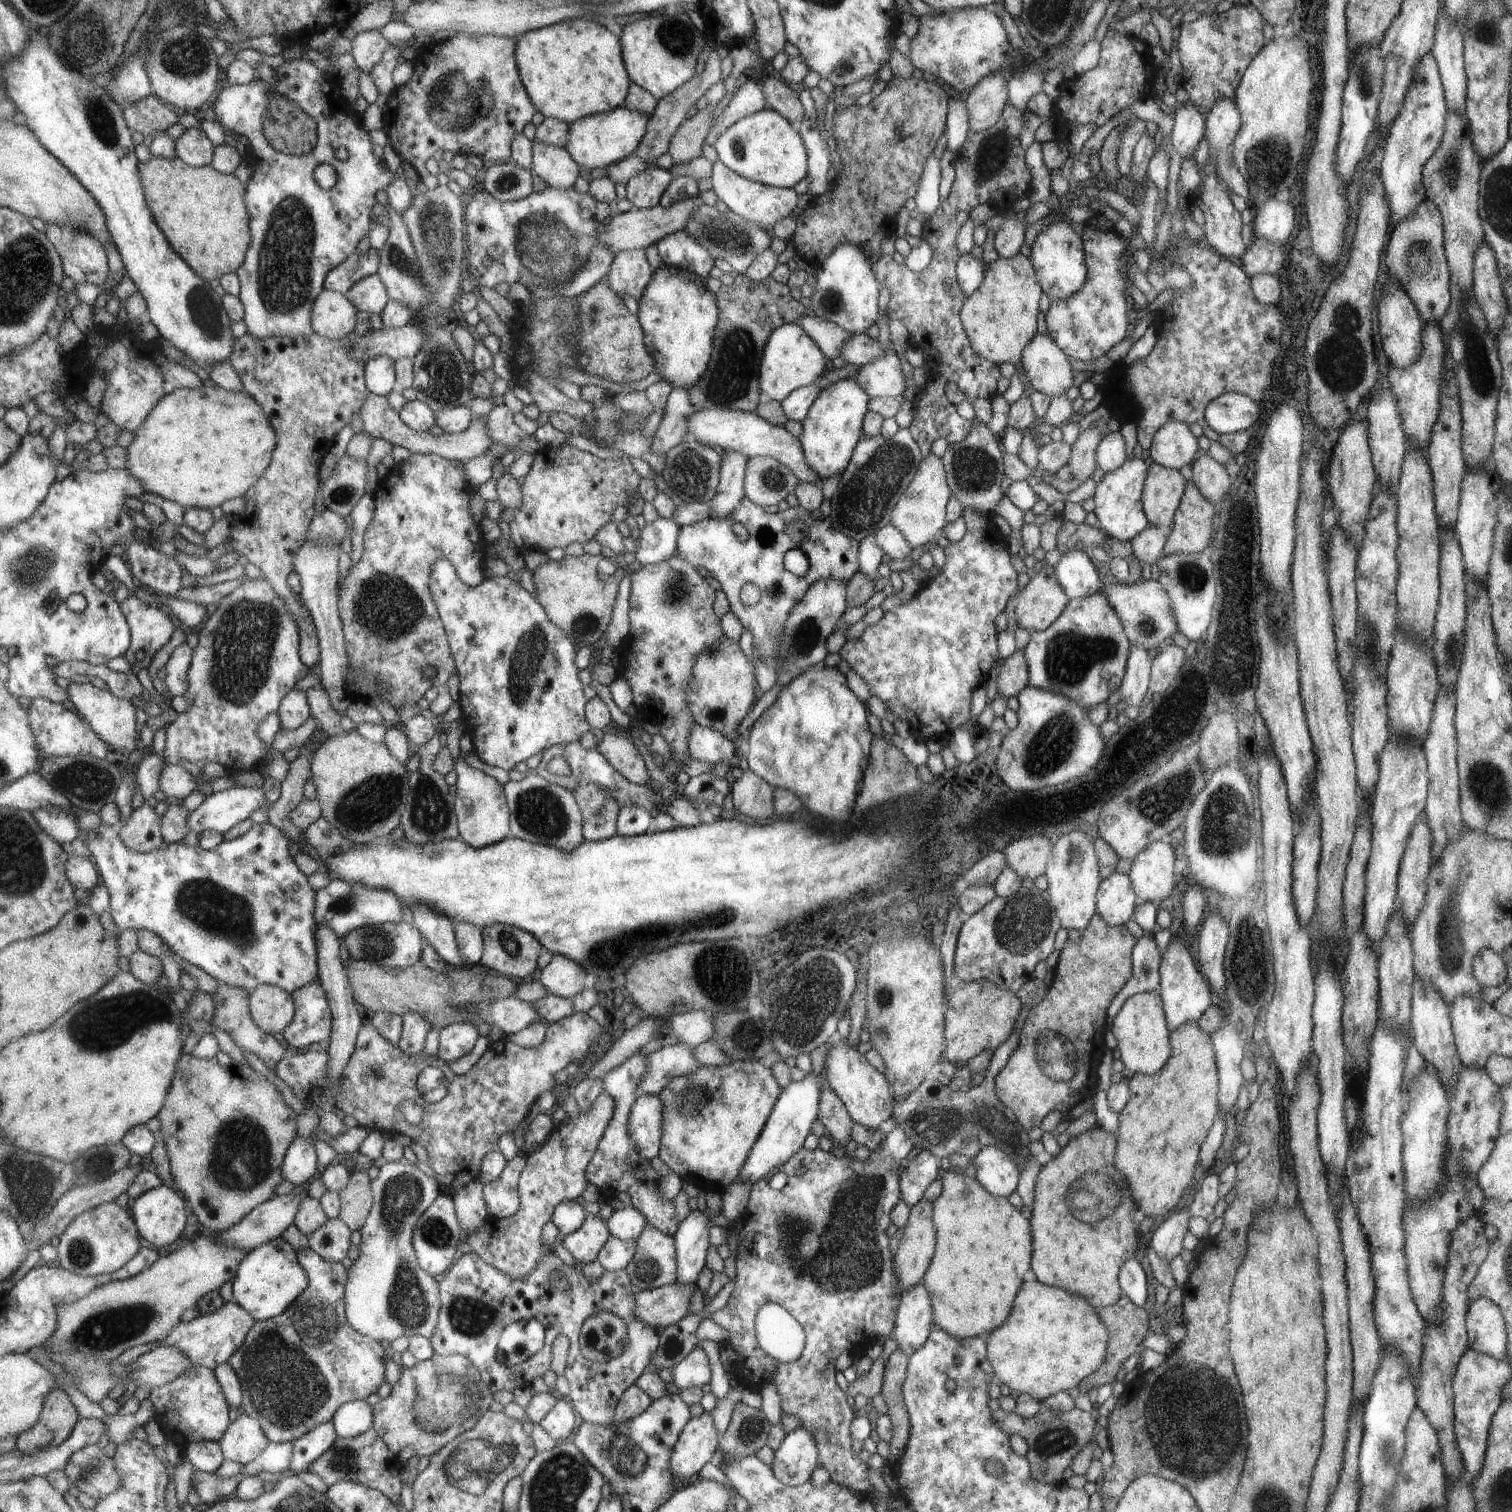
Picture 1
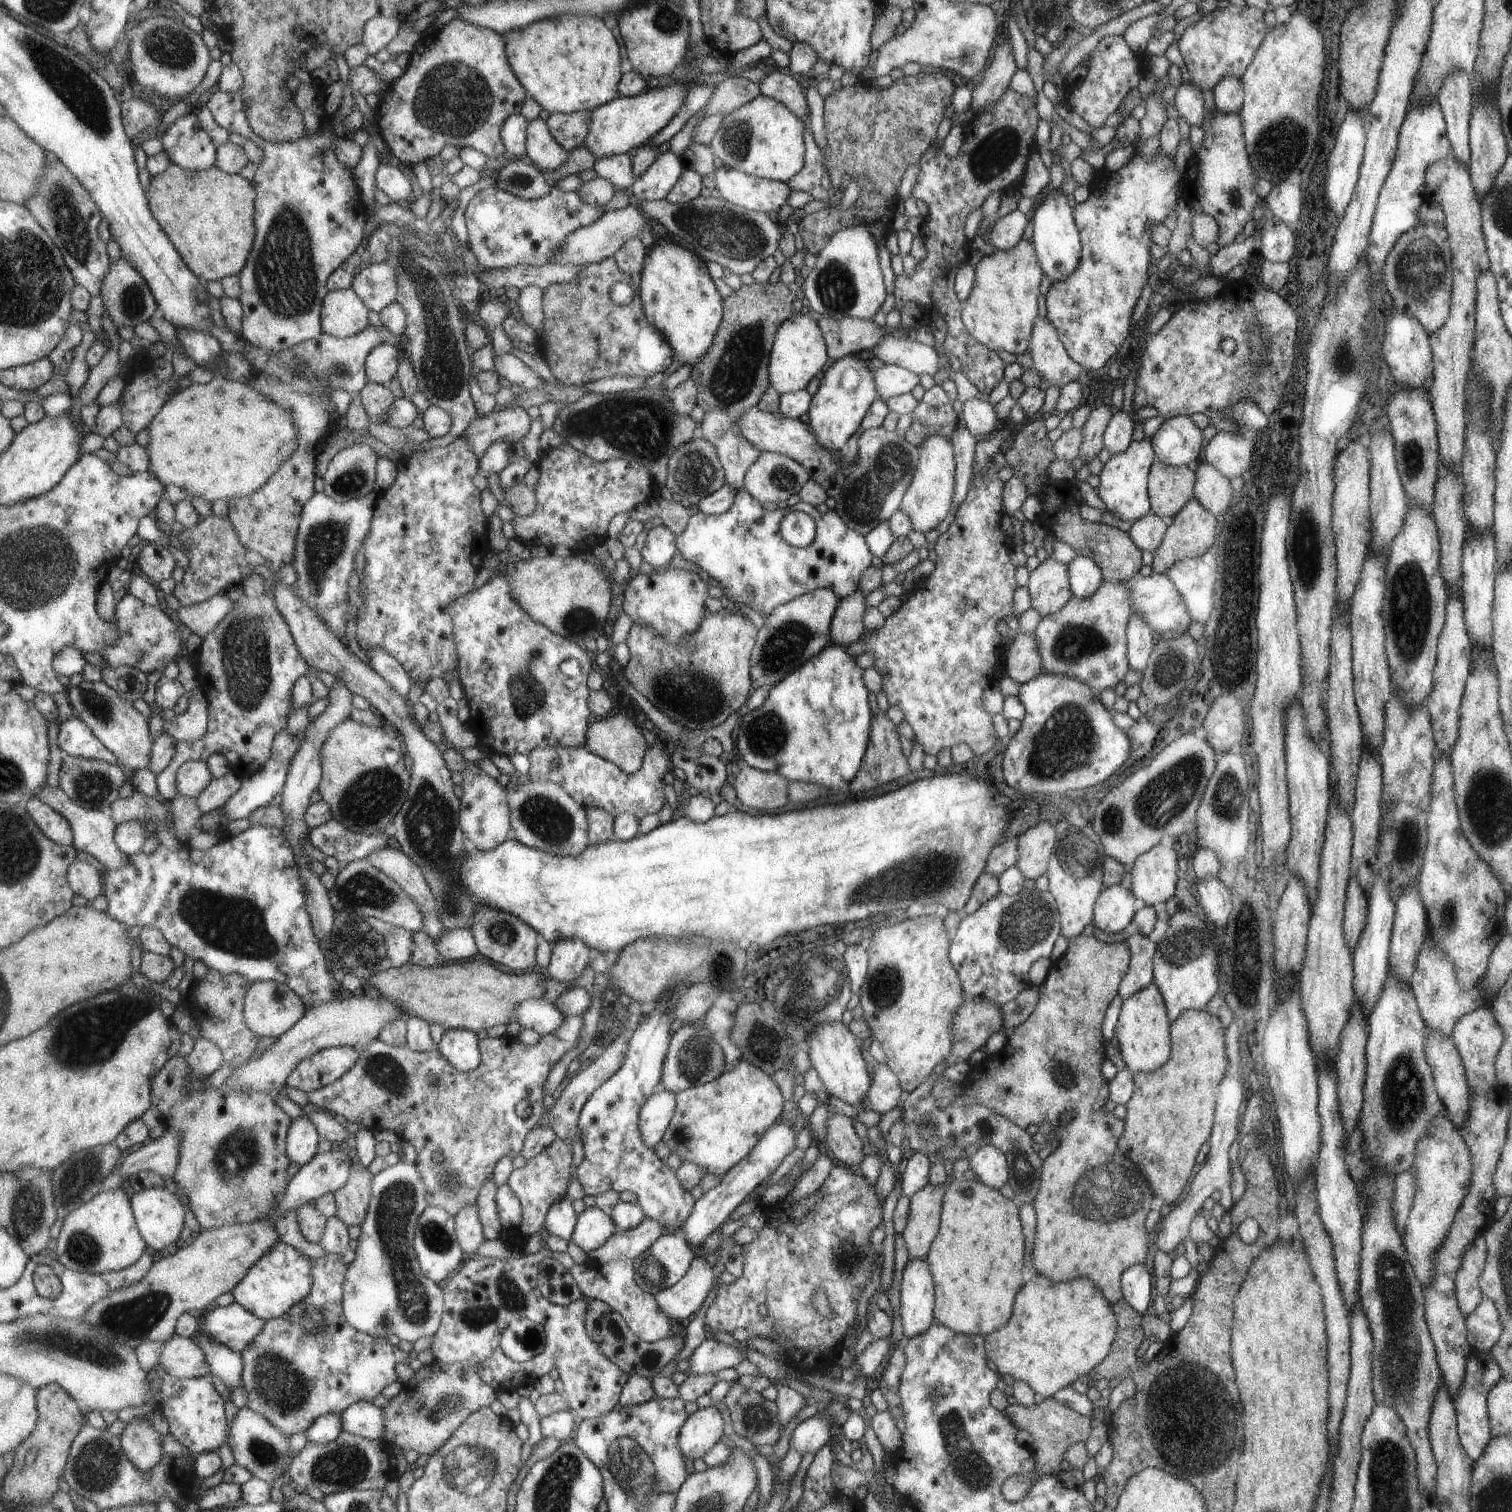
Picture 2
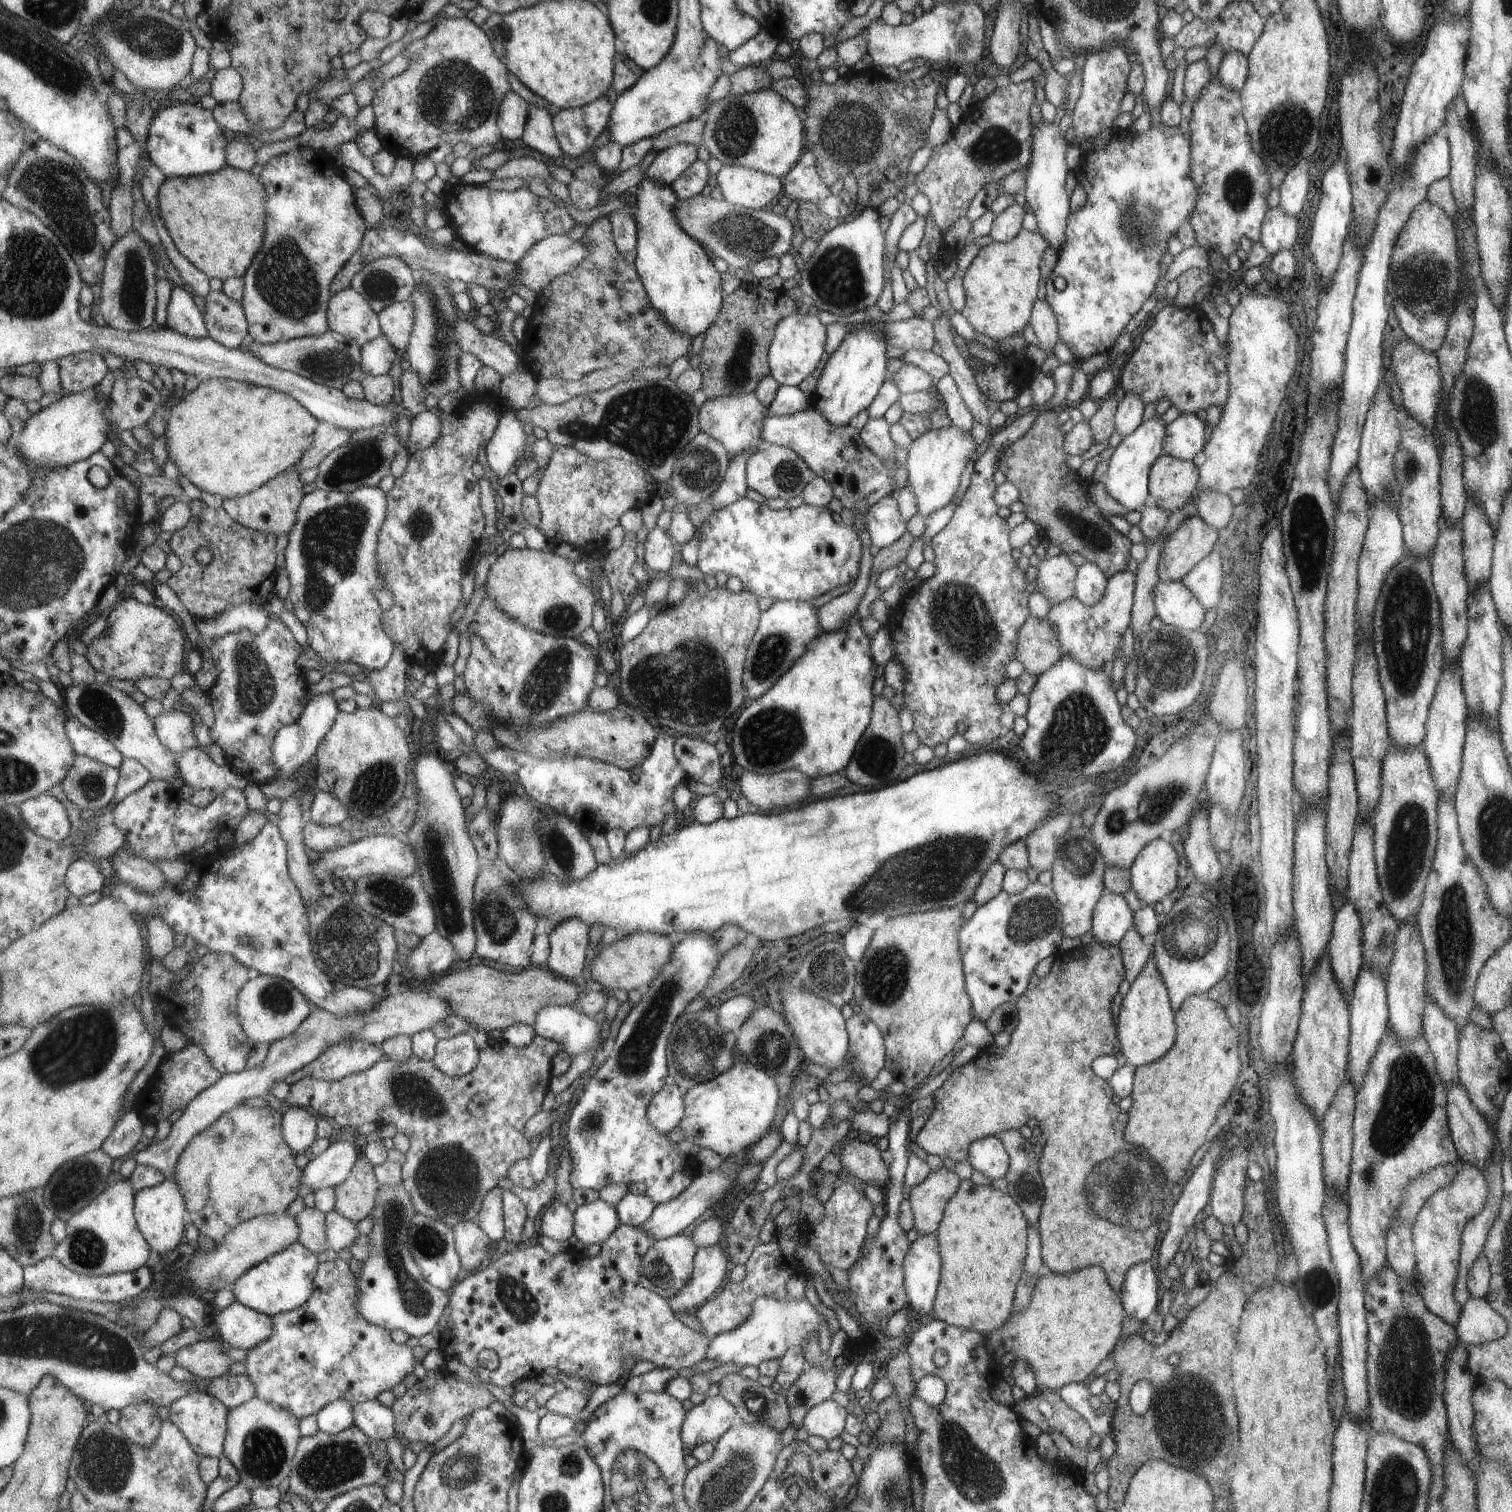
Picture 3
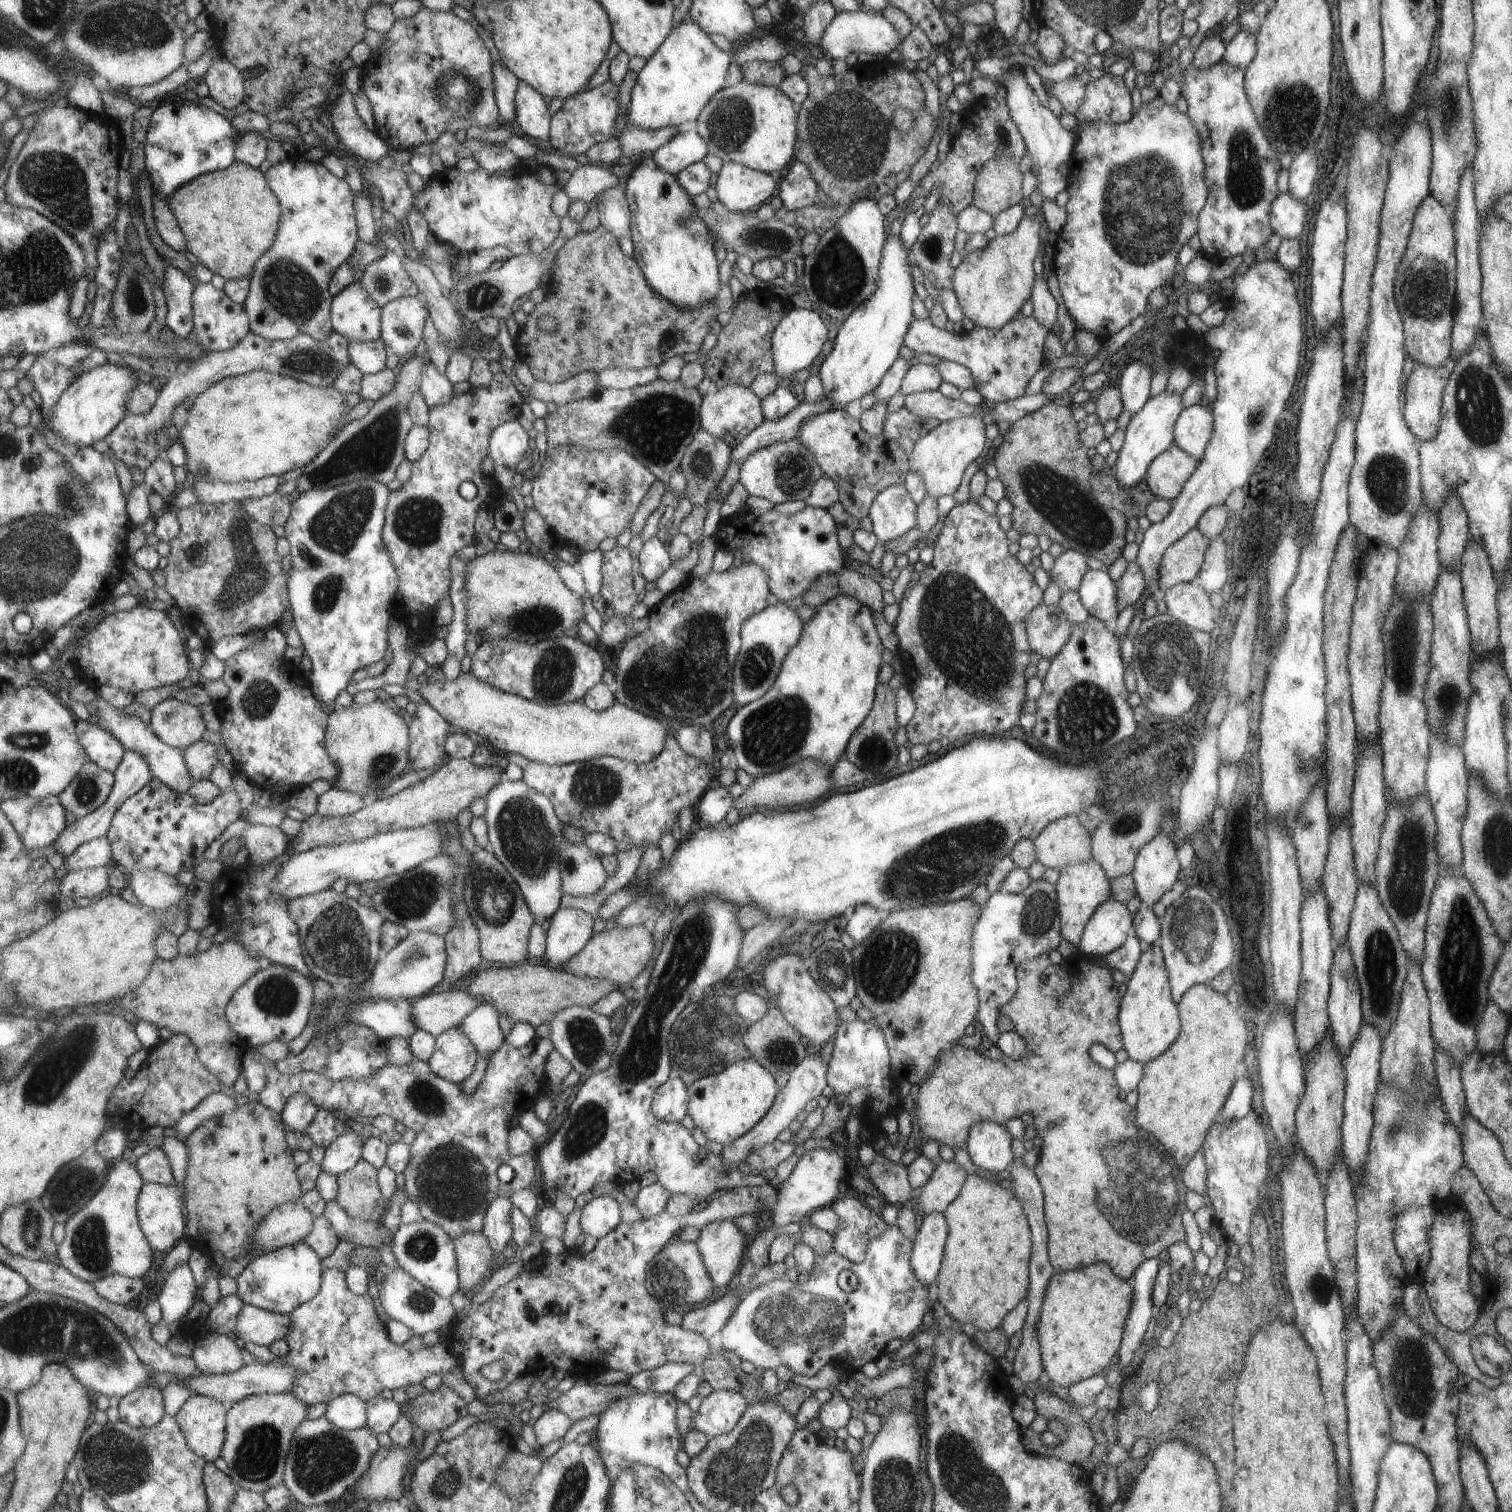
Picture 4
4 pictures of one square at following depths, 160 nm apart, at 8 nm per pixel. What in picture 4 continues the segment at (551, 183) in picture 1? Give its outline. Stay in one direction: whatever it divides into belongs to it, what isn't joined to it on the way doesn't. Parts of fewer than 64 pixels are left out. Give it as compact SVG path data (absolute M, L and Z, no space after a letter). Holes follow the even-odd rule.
M521 81L517 90L517 120L522 132L537 145L549 143L552 132L552 116L549 104L533 86Z

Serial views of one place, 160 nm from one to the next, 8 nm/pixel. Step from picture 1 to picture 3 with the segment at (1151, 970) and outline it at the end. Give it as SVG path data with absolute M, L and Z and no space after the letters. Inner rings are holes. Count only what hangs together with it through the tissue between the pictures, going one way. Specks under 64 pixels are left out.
M1129 929L1118 944L1125 967L1125 980L1129 983L1139 974L1151 953L1151 947L1145 946L1141 938L1135 929Z

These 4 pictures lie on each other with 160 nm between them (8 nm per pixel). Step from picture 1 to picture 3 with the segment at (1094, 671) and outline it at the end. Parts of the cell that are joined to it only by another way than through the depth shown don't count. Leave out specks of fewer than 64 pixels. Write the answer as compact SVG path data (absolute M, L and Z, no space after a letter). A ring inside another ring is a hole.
M1123 569L1109 577L1104 595L1094 605L1081 604L1074 596L1061 603L1054 604L1045 616L1057 629L1057 638L1062 655L1072 656L1083 666L1096 669L1105 662L1111 662L1119 644L1121 634L1129 624L1131 598L1135 594L1136 577L1130 571Z

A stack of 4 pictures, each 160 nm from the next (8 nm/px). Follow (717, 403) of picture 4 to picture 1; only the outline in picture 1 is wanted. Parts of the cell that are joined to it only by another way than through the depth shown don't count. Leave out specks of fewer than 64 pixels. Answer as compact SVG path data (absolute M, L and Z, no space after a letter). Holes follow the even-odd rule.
M723 450L724 460L720 468L719 486L716 495L709 501L709 518L727 520L733 516L740 500L744 497L744 473L748 458L733 450Z

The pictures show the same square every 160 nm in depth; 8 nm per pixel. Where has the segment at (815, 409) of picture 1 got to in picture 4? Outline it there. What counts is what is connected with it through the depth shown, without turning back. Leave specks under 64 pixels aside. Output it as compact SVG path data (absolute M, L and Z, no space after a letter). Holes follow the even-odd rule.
M890 234L885 240L879 280L876 291L861 303L839 326L833 348L819 366L819 379L824 388L824 397L832 401L834 408L858 400L880 385L885 372L895 363L899 348L904 345L904 336L913 321L913 282L909 274L907 250L900 238Z

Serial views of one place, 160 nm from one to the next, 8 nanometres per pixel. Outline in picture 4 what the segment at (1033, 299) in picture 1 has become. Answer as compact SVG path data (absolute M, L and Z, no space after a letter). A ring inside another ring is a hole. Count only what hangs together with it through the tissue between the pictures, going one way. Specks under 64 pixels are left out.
M1023 216L1017 227L1010 234L996 235L988 241L985 247L963 256L961 263L954 268L950 286L957 298L964 318L969 319L977 327L1001 329L1010 319L1015 318L1019 306L1023 304L1025 298L1030 298L1032 288L1035 286L1035 272L1033 272L1033 258L1039 248L1039 222L1036 216Z

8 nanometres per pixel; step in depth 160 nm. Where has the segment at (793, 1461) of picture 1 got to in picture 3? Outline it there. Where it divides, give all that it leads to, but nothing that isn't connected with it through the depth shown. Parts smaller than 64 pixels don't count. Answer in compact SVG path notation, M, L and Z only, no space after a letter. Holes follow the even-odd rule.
M824 1400L812 1406L803 1417L802 1427L809 1435L824 1438L828 1441L839 1436L844 1430L846 1417L845 1407L833 1400Z

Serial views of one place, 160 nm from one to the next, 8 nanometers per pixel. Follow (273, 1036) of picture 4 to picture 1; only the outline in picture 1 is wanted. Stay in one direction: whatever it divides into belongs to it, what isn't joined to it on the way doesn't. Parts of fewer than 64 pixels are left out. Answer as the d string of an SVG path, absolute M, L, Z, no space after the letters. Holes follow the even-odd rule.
M263 984L250 994L250 1010L256 1024L268 1034L282 1034L296 1016L293 993Z

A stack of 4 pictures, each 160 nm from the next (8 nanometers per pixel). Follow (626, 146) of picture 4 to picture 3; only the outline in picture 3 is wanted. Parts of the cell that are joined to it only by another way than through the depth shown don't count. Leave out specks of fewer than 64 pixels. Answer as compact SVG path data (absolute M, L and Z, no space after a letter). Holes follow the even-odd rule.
M705 112L701 113L696 119L684 121L676 124L673 128L666 128L659 135L652 138L652 149L657 153L665 147L687 143L698 147L702 144L702 132L704 127Z

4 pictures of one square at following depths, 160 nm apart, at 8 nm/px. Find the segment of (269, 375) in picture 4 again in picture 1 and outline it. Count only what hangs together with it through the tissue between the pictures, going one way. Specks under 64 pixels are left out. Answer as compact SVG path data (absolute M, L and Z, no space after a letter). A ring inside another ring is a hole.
M218 385L171 392L149 412L148 420L134 433L135 440L127 446L127 472L139 478L148 493L177 502L185 509L217 508L227 500L246 497L272 464L277 447L276 429L261 404L246 391L229 392Z

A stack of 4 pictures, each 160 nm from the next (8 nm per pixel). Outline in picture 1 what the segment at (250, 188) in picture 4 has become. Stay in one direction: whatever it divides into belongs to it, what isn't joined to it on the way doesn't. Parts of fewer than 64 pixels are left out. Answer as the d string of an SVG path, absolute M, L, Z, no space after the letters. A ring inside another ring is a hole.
M151 155L149 160L140 164L140 172L147 204L156 217L157 224L168 238L169 244L189 267L207 281L220 280L225 274L238 273L245 263L249 244L252 244L251 218L245 202L246 185L235 174L223 174L212 165L189 166L180 157L164 158Z

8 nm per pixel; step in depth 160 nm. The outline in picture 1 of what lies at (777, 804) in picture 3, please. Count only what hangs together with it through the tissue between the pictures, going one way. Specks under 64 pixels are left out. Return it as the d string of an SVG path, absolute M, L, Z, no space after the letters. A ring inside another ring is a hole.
M751 770L743 772L739 778L730 780L730 793L733 808L749 818L769 818L773 812L771 788L767 781L761 780Z

